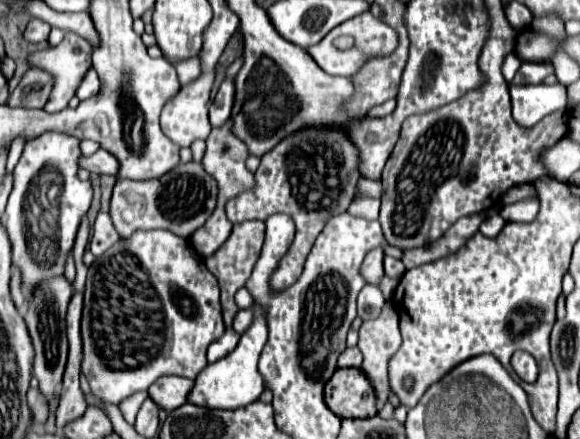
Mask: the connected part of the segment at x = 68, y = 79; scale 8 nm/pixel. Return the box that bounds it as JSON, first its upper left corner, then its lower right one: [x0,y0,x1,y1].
[27,33,93,113]

